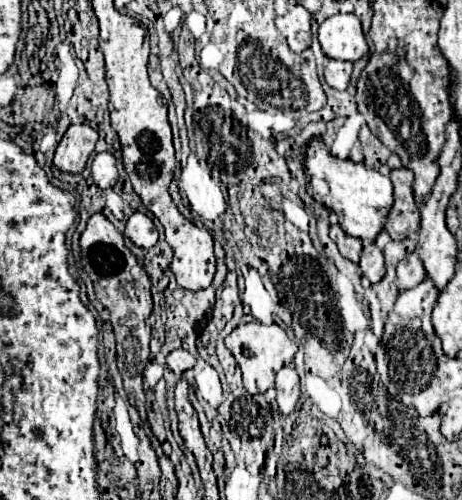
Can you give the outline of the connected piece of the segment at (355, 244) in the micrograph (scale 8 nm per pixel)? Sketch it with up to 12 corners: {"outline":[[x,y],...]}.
{"outline":[[331,225],[331,239],[353,263],[361,257],[361,241]]}

